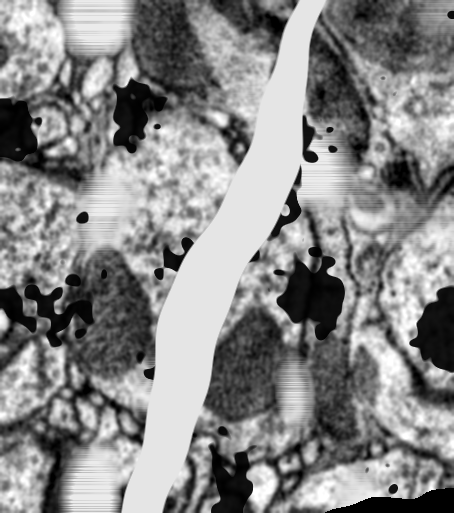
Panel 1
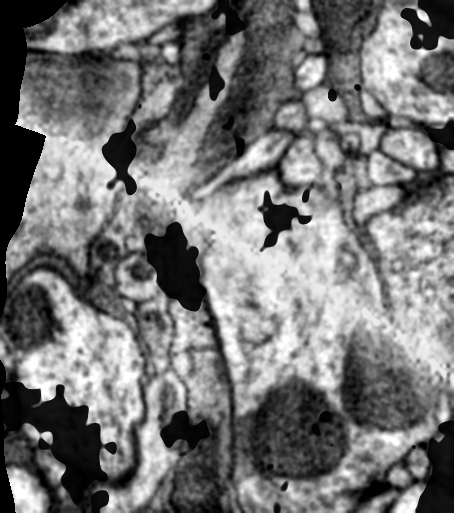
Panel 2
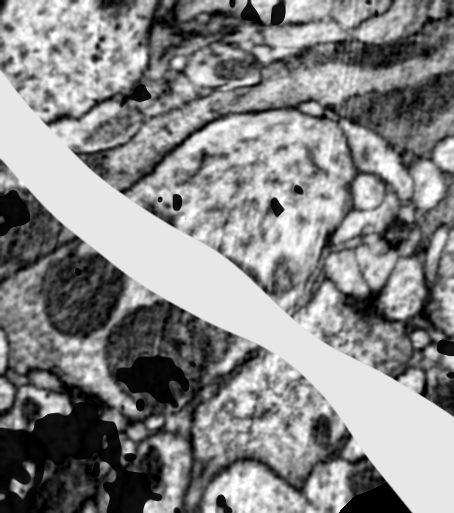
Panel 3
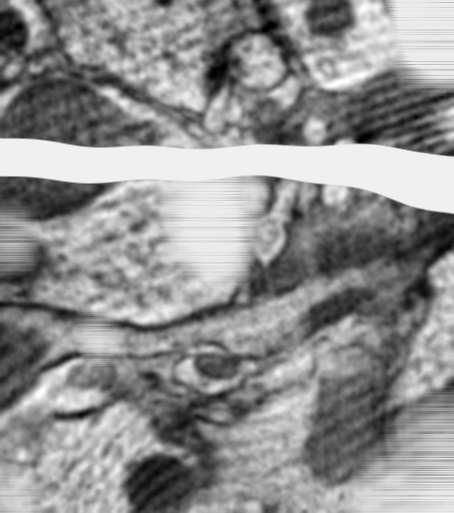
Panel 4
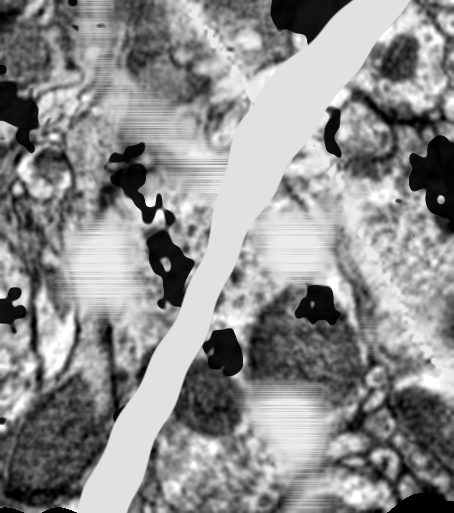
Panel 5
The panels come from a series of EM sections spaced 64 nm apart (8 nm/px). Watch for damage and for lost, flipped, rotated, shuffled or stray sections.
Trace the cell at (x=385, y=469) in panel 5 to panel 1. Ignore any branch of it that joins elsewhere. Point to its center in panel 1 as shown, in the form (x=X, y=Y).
(x=89, y=417)

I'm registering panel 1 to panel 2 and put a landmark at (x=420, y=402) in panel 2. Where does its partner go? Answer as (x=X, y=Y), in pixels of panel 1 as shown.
(x=88, y=360)

